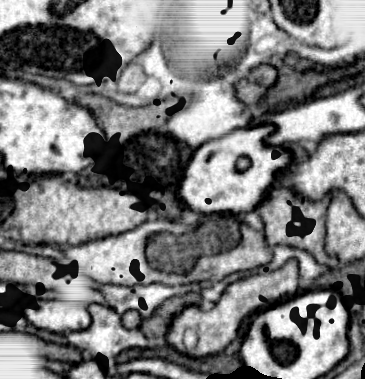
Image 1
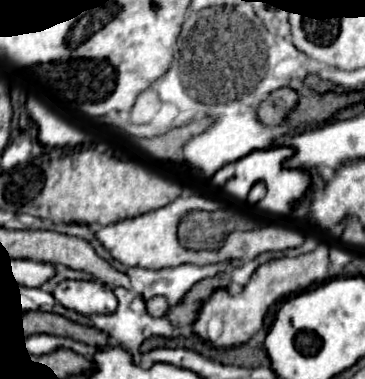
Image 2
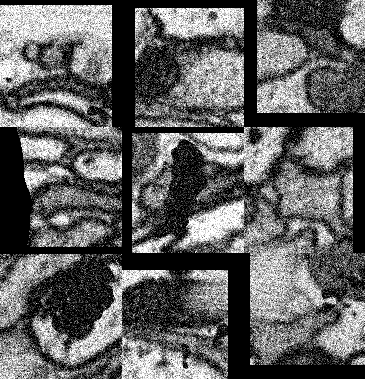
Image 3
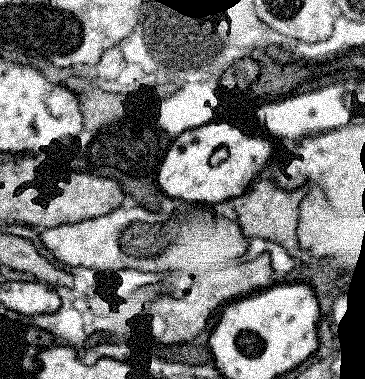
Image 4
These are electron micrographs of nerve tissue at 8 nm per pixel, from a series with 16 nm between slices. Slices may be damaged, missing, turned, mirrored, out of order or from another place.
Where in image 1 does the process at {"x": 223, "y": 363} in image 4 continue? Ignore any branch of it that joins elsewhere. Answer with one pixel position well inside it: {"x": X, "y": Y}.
{"x": 290, "y": 347}

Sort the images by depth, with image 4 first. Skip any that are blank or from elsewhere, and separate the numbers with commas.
4, 2, 1, 3

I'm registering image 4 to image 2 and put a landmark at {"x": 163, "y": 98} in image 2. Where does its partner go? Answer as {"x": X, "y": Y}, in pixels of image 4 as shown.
{"x": 127, "y": 57}

